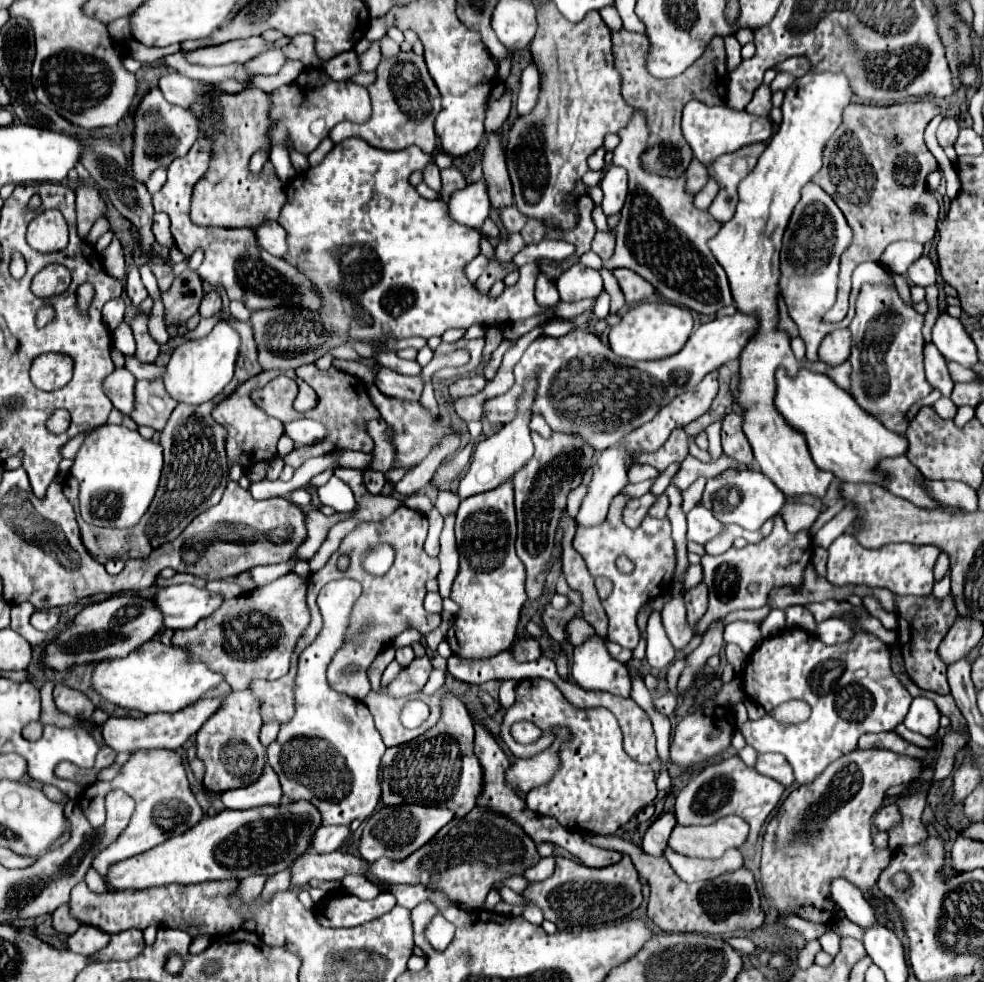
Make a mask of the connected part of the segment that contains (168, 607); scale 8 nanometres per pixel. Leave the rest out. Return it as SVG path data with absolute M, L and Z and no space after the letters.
M171 585L155 593L159 607L163 609L165 627L187 629L193 627L203 617L209 617L219 609L223 597L211 593L209 589L199 589L195 585Z

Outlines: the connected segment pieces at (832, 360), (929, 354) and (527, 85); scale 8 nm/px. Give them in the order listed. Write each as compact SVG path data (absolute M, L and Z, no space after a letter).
M839 329L831 331L819 347L819 357L823 363L829 365L841 365L843 361L849 359L851 353L851 331L849 329Z
M925 345L925 373L927 381L941 391L943 397L951 397L953 381L947 371L947 361L943 361L943 355L935 349L935 345Z
M531 63L519 79L517 89L517 111L519 115L529 113L535 107L535 97L539 93L539 71L535 69L535 63Z

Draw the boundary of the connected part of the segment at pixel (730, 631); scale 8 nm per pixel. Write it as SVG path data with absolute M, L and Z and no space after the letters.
M747 621L729 623L725 627L723 637L725 637L725 643L739 645L745 655L749 655L757 647L757 643L763 639L761 631L759 631L759 625L757 623L747 623Z

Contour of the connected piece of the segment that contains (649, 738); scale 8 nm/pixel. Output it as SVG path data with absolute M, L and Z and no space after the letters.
M623 699L623 735L625 749L635 761L653 763L659 759L651 721L633 699Z

